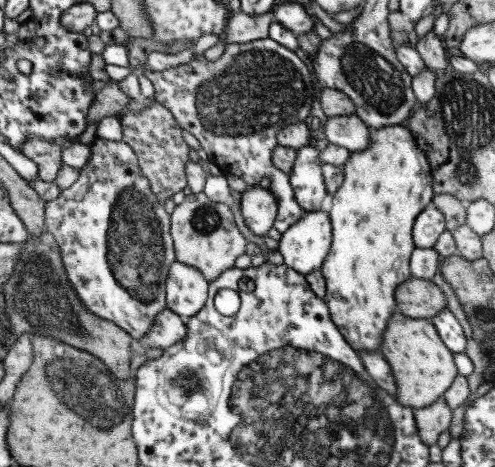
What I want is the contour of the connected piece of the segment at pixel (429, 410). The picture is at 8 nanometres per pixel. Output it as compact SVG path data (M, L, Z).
M442 397L425 407L412 410L416 430L425 445L435 444L438 435L447 430L451 409Z

